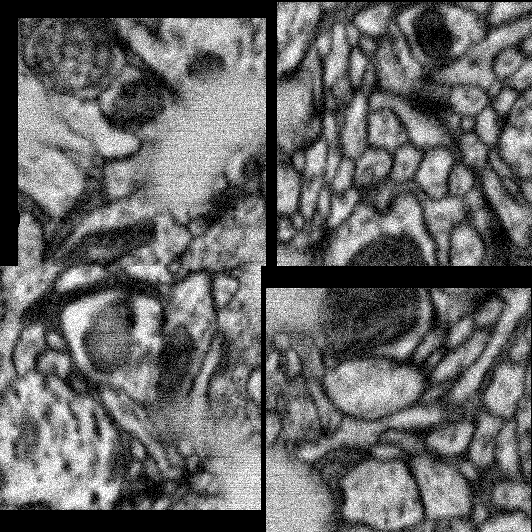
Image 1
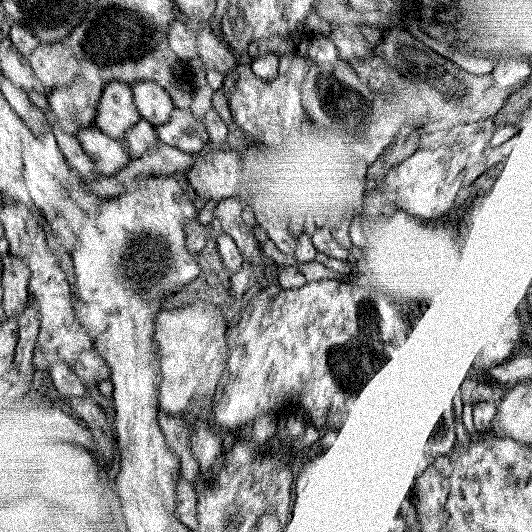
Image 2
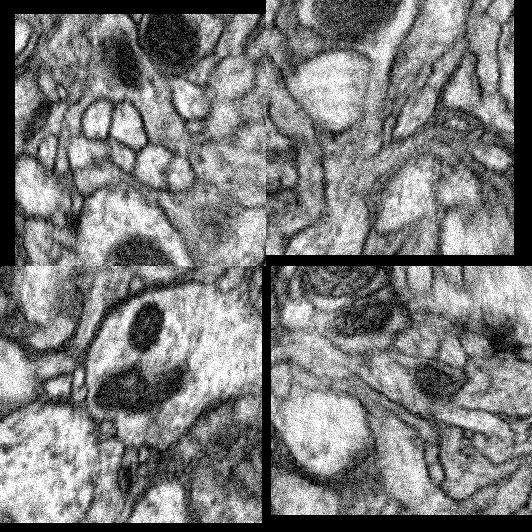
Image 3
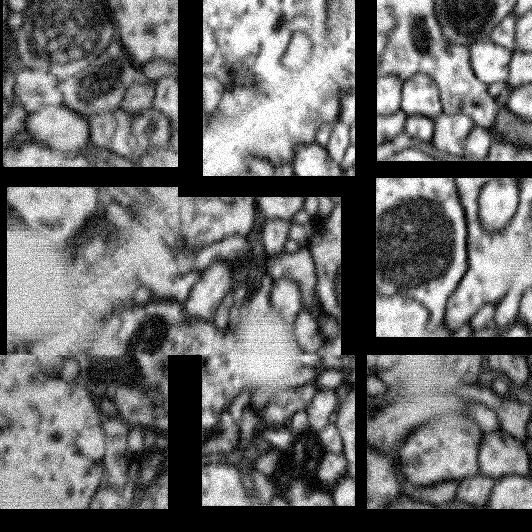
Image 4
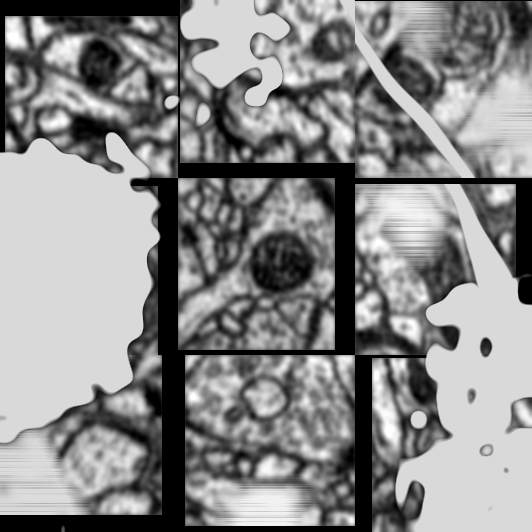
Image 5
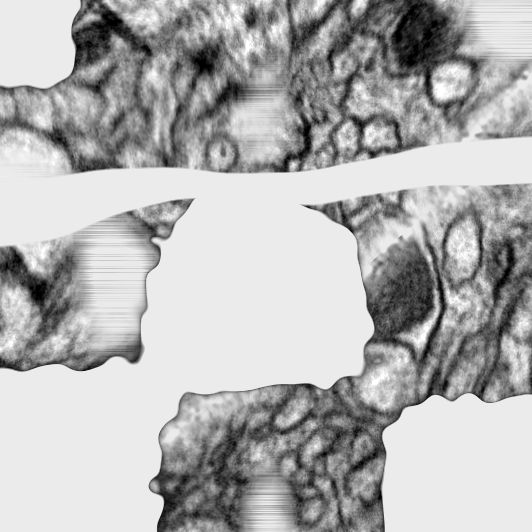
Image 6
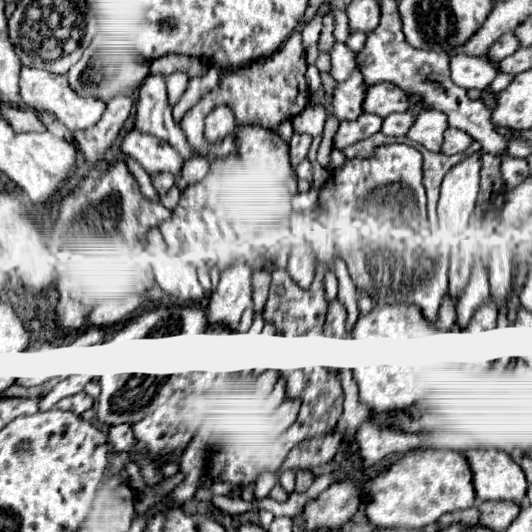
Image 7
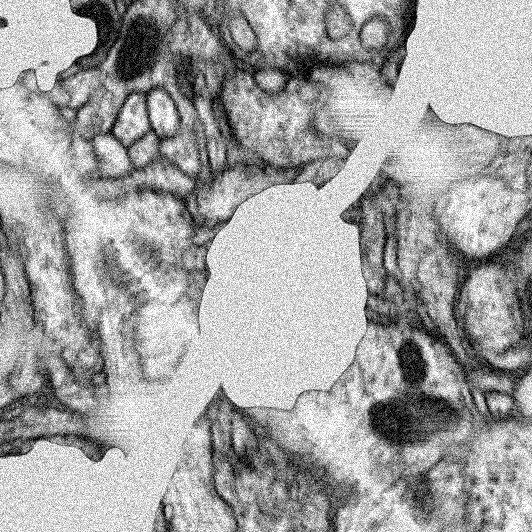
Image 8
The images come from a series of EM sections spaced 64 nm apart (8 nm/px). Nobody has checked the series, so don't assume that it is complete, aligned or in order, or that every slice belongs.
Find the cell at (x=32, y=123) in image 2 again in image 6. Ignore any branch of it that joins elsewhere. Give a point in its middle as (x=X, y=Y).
(x=494, y=69)

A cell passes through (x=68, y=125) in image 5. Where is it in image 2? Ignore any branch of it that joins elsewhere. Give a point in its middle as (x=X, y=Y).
(x=53, y=63)

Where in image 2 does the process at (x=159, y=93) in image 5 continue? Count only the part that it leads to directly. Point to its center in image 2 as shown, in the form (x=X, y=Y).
(x=152, y=104)

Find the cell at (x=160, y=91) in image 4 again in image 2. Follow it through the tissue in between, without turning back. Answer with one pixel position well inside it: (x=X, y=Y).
(x=320, y=51)

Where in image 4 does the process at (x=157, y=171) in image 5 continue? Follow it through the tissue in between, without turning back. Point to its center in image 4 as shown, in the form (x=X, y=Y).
(x=420, y=96)

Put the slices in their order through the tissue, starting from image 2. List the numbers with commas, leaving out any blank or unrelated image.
2, 8, 3, 4, 6, 7, 1, 5

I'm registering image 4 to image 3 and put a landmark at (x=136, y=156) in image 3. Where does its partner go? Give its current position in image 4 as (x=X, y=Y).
(x=430, y=125)

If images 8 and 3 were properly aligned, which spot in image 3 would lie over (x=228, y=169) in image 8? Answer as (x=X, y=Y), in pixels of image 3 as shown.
(x=37, y=161)

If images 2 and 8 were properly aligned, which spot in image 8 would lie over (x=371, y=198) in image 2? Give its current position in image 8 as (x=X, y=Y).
(x=406, y=221)

